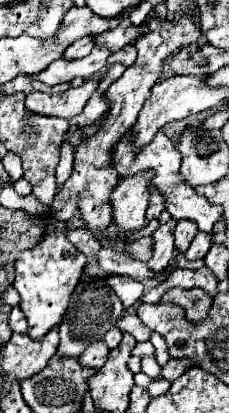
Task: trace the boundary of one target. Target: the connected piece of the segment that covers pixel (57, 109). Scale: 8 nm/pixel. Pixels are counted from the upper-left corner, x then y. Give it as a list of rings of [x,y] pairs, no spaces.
[[[89,79],[85,81],[81,87],[73,87],[65,93],[39,93],[33,91],[27,99],[25,99],[25,107],[31,113],[37,115],[49,115],[49,117],[65,117],[71,119],[75,115],[79,115],[85,107],[85,103],[89,101],[89,97],[93,95],[93,91],[97,89],[97,81]]]

